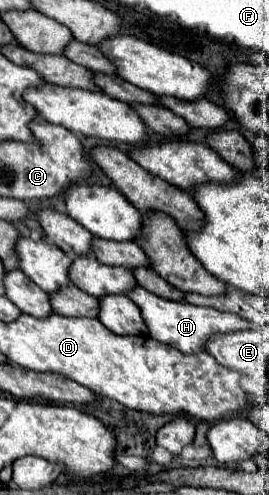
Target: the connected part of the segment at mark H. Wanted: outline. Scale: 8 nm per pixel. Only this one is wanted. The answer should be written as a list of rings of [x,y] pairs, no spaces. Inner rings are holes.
[[[139,287],[133,289],[133,293],[129,293],[129,297],[133,299],[133,303],[139,305],[141,315],[145,319],[145,325],[149,329],[149,337],[167,343],[183,353],[201,353],[201,345],[207,337],[211,337],[213,333],[231,333],[231,331],[243,331],[243,329],[251,329],[253,325],[233,313],[225,313],[213,307],[197,307],[185,301],[169,301],[163,299],[155,293],[149,293],[147,289]]]

